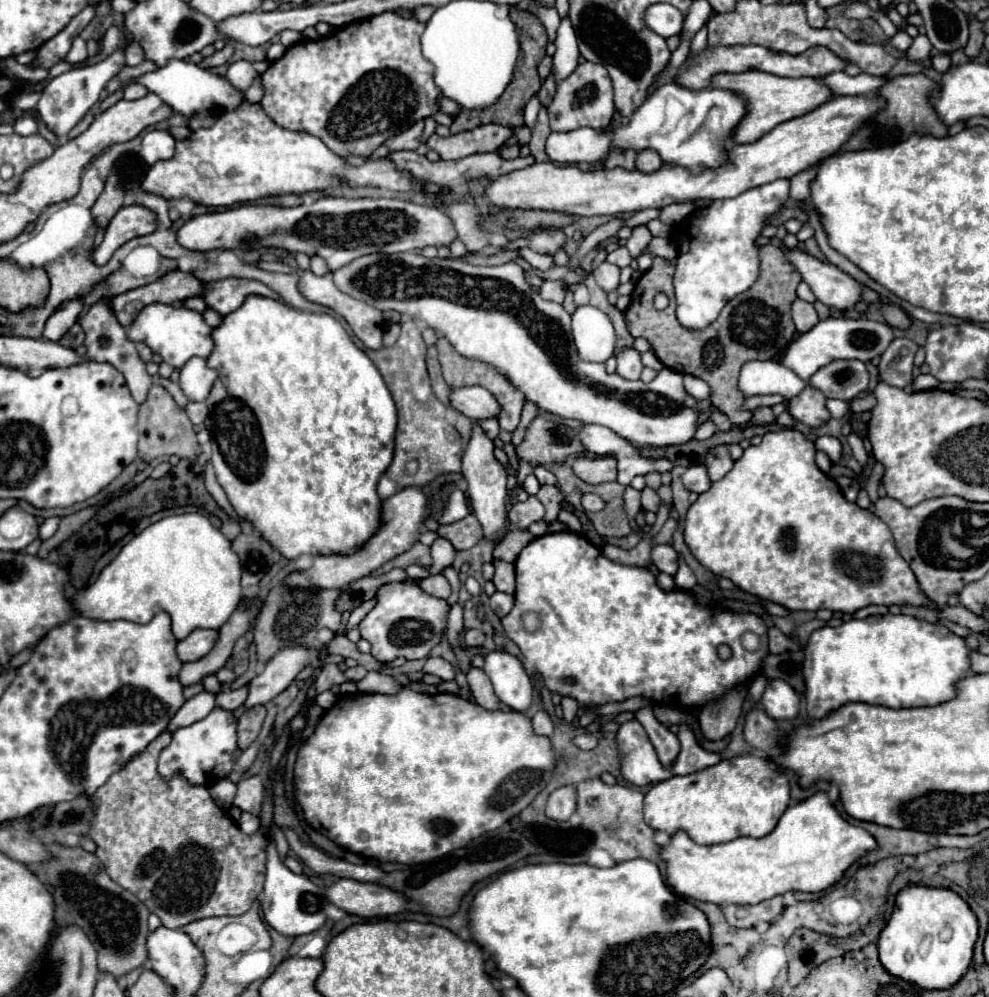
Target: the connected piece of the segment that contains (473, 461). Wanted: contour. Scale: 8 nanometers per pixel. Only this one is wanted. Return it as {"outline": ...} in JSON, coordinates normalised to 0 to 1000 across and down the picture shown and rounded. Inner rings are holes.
{"outline":[[[478,422],[478,430],[476,430],[476,438],[472,442],[470,448],[470,456],[468,456],[468,478],[474,484],[472,496],[476,501],[476,509],[480,503],[480,519],[484,521],[490,539],[492,541],[503,541],[507,539],[507,533],[511,529],[511,505],[513,505],[513,474],[509,470],[509,466],[503,462],[501,458],[501,446],[498,442],[490,436],[490,432],[486,430],[486,426],[482,422]]]}

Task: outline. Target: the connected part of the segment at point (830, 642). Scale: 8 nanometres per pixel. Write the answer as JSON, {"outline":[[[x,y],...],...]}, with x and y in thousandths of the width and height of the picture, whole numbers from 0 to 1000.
{"outline":[[[883,617],[877,621],[860,621],[848,629],[830,629],[820,635],[814,647],[812,685],[816,715],[822,721],[834,719],[858,703],[873,703],[893,709],[941,709],[966,699],[966,683],[980,673],[980,653],[976,643],[956,629],[915,619],[915,617]]]}

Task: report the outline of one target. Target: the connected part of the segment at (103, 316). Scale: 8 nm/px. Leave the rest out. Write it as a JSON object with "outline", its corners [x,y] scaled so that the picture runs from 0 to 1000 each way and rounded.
{"outline":[[[100,302],[98,306],[94,306],[90,310],[90,314],[86,318],[82,318],[82,328],[86,332],[86,348],[88,348],[88,358],[94,362],[108,362],[112,366],[116,366],[116,370],[120,370],[126,376],[128,388],[134,396],[134,400],[143,406],[149,400],[149,394],[155,386],[153,376],[147,372],[147,364],[141,360],[137,344],[128,342],[126,330],[120,326],[120,322],[116,322],[116,316],[112,314],[108,302]]]}

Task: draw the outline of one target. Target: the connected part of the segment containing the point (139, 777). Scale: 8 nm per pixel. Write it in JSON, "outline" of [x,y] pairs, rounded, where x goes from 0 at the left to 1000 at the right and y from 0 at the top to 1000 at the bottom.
{"outline":[[[172,734],[163,735],[145,755],[141,755],[141,759],[132,761],[92,797],[96,819],[90,829],[90,840],[98,848],[96,858],[104,866],[108,878],[128,894],[137,896],[153,916],[161,918],[167,930],[183,932],[205,920],[246,918],[254,910],[266,894],[270,842],[266,834],[260,834],[258,838],[246,836],[238,823],[217,807],[209,789],[189,787],[181,777],[173,779],[173,783],[161,779],[159,759],[173,742]]]}

